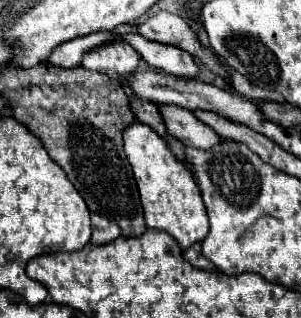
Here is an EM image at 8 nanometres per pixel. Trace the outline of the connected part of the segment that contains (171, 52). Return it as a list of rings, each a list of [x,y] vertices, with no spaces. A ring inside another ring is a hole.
[[[137,33],[123,35],[121,41],[133,45],[135,51],[139,51],[139,55],[157,71],[165,71],[165,73],[171,73],[175,77],[193,77],[199,71],[199,65],[195,63],[195,59],[189,53],[179,51],[177,47],[149,41]]]

